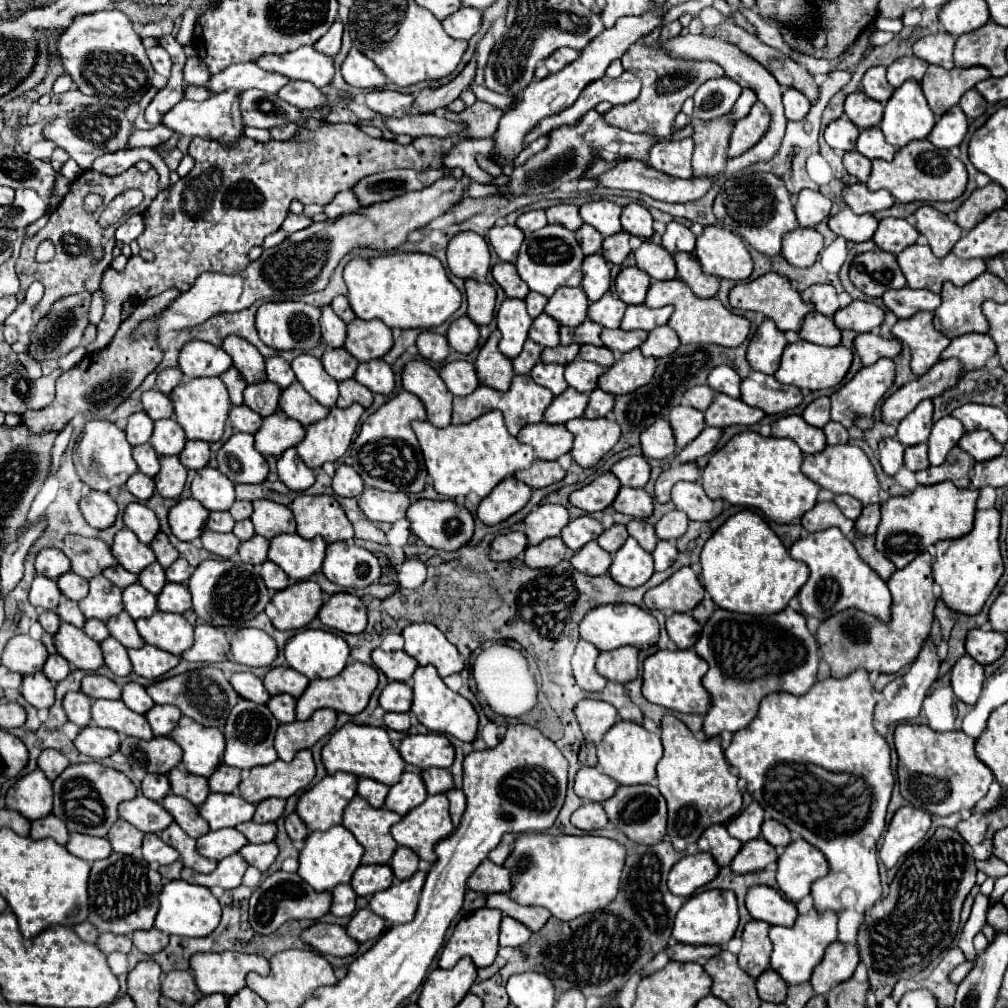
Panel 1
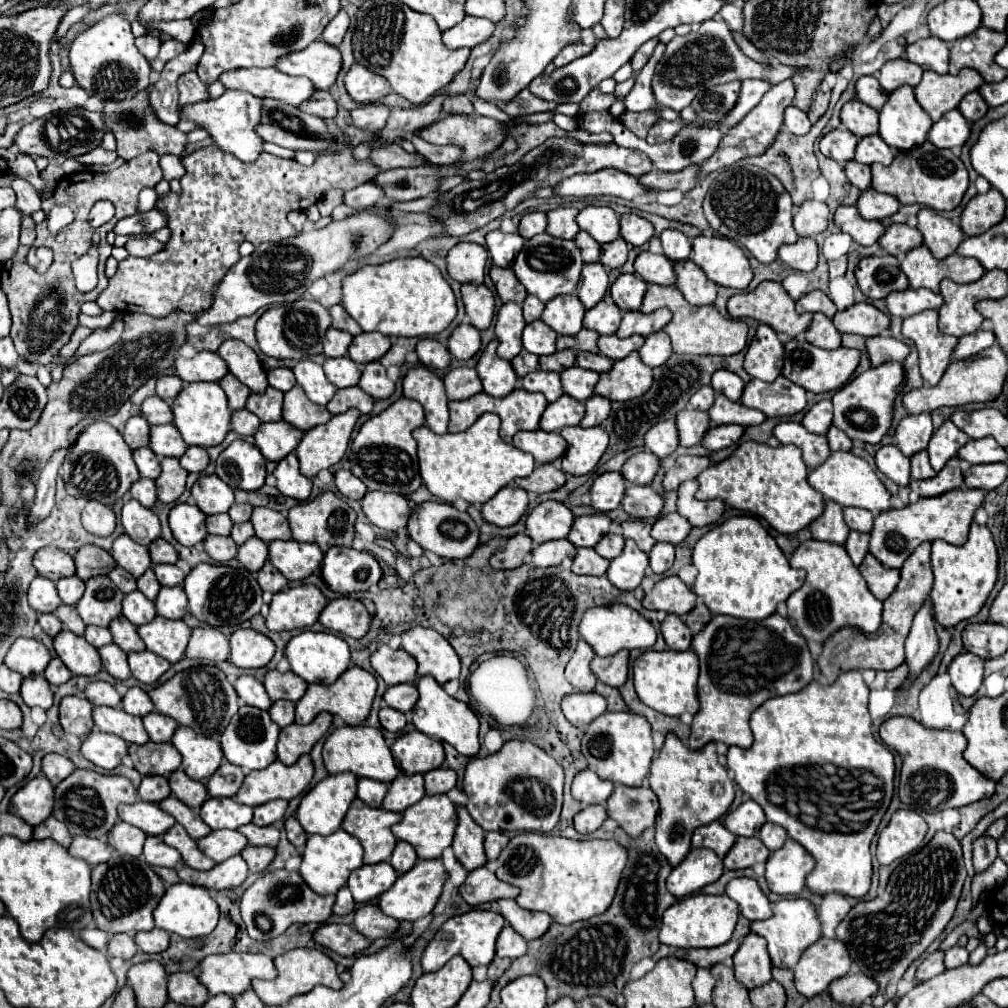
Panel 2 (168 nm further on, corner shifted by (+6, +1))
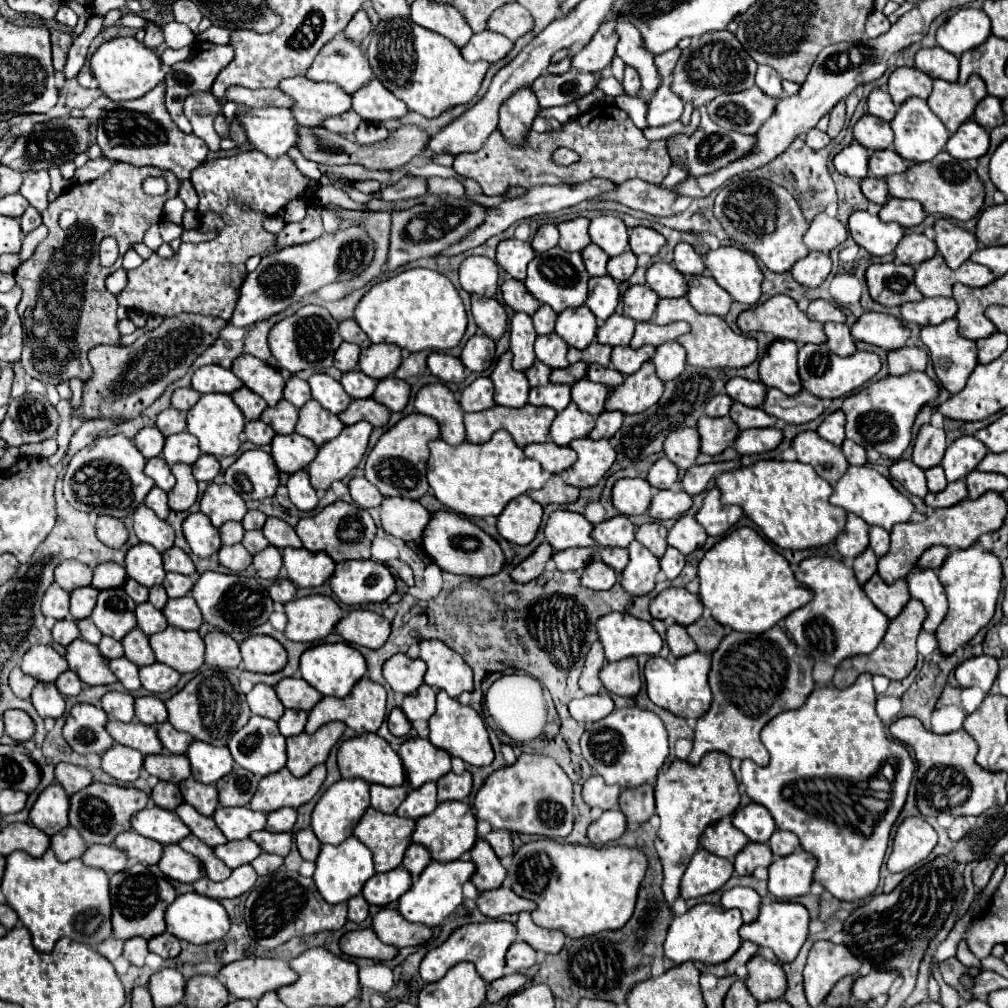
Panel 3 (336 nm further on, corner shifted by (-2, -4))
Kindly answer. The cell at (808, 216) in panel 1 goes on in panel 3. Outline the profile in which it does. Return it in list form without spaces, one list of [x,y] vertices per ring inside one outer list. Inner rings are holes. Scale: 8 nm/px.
[[[821,212],[809,222],[809,230],[803,236],[803,242],[809,250],[831,252],[847,238],[847,228],[837,218]]]

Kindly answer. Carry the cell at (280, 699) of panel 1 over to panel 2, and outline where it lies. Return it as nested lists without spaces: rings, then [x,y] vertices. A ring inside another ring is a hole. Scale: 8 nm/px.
[[[275,701],[269,709],[269,715],[279,727],[287,727],[295,721],[295,703],[293,701]]]

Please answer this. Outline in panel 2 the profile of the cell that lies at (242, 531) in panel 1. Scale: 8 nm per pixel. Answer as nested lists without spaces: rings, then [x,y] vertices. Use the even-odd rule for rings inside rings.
[[[247,521],[247,523],[239,523],[239,525],[233,525],[233,531],[231,531],[231,539],[237,543],[237,545],[243,545],[247,539],[251,539],[255,535],[253,531],[253,525]]]

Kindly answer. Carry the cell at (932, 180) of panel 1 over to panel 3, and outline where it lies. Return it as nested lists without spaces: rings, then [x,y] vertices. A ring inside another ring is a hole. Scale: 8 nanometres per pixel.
[[[939,152],[933,160],[921,162],[919,166],[919,172],[911,168],[899,176],[887,176],[889,194],[893,198],[919,200],[927,214],[941,214],[955,220],[969,220],[981,210],[985,198],[983,182],[979,180],[977,172],[967,164],[967,160],[957,160],[947,152]]]

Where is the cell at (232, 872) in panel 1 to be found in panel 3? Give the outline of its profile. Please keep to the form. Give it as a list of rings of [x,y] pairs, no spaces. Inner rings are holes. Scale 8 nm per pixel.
[[[245,864],[245,866],[235,868],[231,872],[231,876],[223,882],[213,882],[209,878],[201,878],[199,882],[193,882],[193,888],[195,888],[195,892],[209,896],[209,898],[215,898],[215,900],[237,898],[237,896],[249,892],[253,888],[255,880],[257,880],[257,874],[255,874],[253,866]]]

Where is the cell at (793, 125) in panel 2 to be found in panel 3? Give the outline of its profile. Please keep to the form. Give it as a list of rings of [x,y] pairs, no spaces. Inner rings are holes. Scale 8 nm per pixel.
[[[811,128],[811,130],[807,132],[807,136],[805,136],[807,146],[813,148],[813,150],[821,150],[821,148],[825,148],[825,146],[829,144],[829,140],[831,140],[831,138],[829,138],[825,132],[817,130],[817,128]]]

